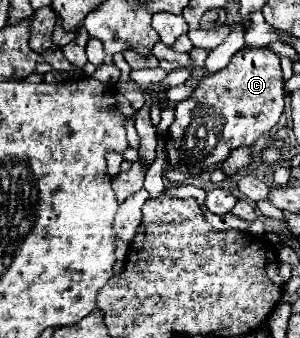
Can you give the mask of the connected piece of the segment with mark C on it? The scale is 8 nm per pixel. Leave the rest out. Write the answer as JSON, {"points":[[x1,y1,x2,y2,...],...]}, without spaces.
{"points":[[268,48,240,50,224,70,204,78,190,98,176,104,176,118,170,126,170,136,188,164,214,168,224,162,234,148,254,144,278,122,282,110,284,90,278,54]]}

